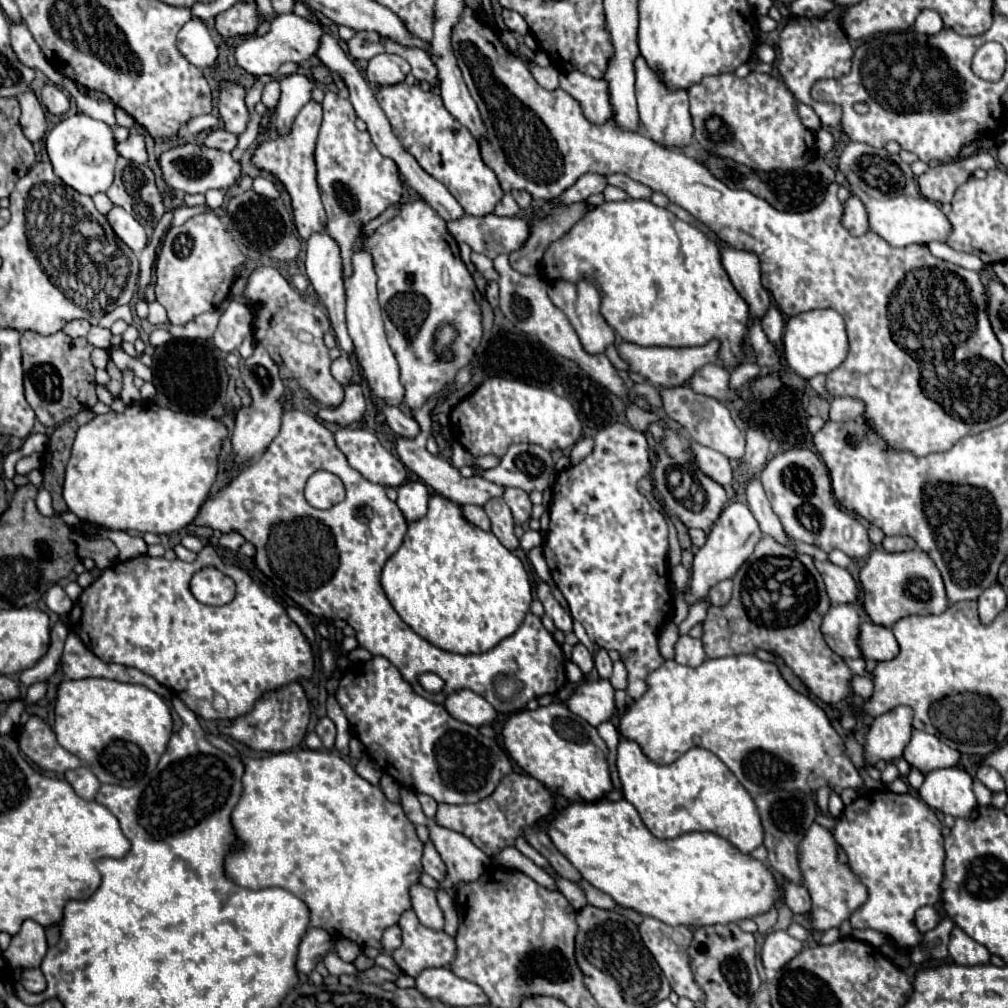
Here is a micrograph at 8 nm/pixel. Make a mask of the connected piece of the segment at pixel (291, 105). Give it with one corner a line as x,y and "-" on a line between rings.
299,72
281,78
281,100
275,110
275,130
279,136
291,130
291,122
295,122
299,110
311,100
311,90
313,82

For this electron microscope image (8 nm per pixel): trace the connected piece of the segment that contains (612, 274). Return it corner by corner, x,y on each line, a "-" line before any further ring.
621,200
621,202
603,202
601,206
595,206
593,210
589,210
563,238
551,242
551,246
545,250
543,260
539,264
539,274
547,280
567,280
567,282
579,282
579,280
589,280
591,284
595,284
601,292
601,316
605,318
605,322
625,340
631,344
639,344
639,346
673,346
673,348
685,348
685,346
703,346
707,344
711,338
719,338
721,340
721,362
723,366
737,366
741,362
743,356
743,340
747,336
747,320
749,320
749,308
747,302
737,294
737,290
733,288
723,264
721,264
721,252
717,242
713,242
705,232
701,232
697,226
687,224
683,220
679,220
673,212
669,212
667,208
659,208
649,200

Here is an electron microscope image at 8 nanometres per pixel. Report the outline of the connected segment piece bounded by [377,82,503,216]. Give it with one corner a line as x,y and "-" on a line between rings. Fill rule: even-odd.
399,82
393,86
383,86
377,92
377,102
389,118
393,134
401,140
405,150
415,156
419,166
429,176
447,186
447,190
455,196
465,214
485,216
493,212
495,204
503,196
497,176
491,168
483,164
479,142
465,126
459,124
453,114
449,114
437,94
433,94
431,90
421,90
419,84
409,86
405,82

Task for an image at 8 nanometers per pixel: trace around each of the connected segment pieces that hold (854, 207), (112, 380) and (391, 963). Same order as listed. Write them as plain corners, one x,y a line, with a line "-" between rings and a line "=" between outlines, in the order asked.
851,196
845,204
845,214
843,214
843,226
853,234
853,236
863,236
869,230
869,218
863,202
855,196
=
109,358
109,364
107,364
107,374
109,374
109,382
105,384
105,388
111,392
113,398
119,398
119,392
121,392
121,386
123,386
123,374
121,374
121,370
113,364
111,358
=
386,953
379,954
375,959
375,964
391,971
396,975
401,972
400,968
397,966
392,956

